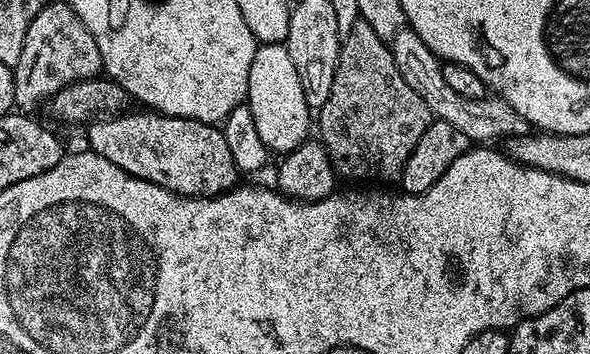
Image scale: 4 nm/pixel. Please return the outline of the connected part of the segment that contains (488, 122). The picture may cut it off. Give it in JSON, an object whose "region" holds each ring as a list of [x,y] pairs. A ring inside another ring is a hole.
{"region":[[[409,27],[398,32],[390,42],[390,46],[404,83],[424,99],[431,116],[459,128],[472,143],[492,143],[494,142],[492,140],[500,137],[509,139],[529,134],[529,123],[502,98],[487,95],[480,99],[467,99],[464,95],[457,95],[456,91],[445,82],[441,60]]]}

